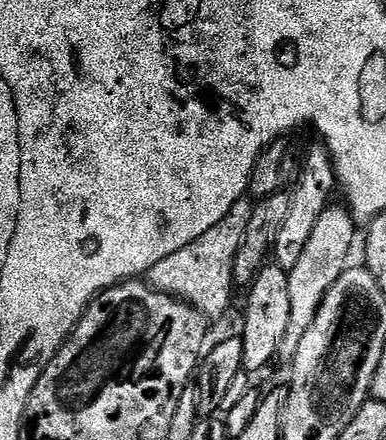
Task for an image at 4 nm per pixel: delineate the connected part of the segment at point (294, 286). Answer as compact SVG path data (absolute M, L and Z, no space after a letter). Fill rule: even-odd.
M329 206L320 214L316 221L316 226L312 229L312 234L308 237L308 242L301 251L300 258L297 259L296 266L288 272L288 298L286 302L286 313L288 314L288 324L284 330L282 344L278 347L278 356L286 359L286 362L293 361L296 350L300 346L300 338L312 324L312 318L316 316L316 310L324 294L340 278L340 274L346 271L350 256L350 251L354 248L354 227L356 222L345 207L335 208Z

